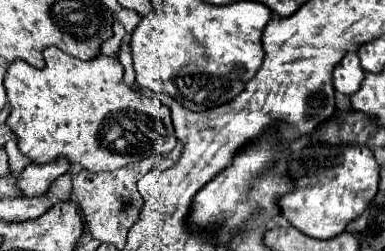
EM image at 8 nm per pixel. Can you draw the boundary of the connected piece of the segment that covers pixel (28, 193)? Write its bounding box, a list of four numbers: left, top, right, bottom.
[17,157,69,197]

